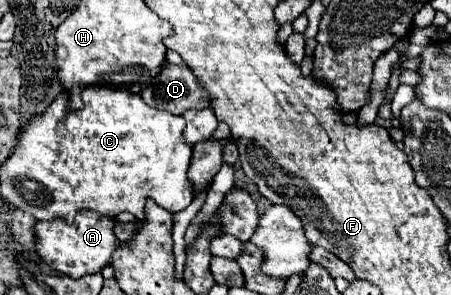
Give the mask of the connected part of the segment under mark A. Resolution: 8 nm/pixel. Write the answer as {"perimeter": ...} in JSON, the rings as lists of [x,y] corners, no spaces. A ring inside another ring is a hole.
{"perimeter":[[[79,211],[73,223],[65,223],[63,219],[39,221],[37,223],[37,253],[55,271],[73,279],[87,273],[99,273],[105,265],[109,265],[113,251],[121,245],[121,241],[113,233],[113,227],[115,227],[115,219],[97,215],[93,211]]]}

